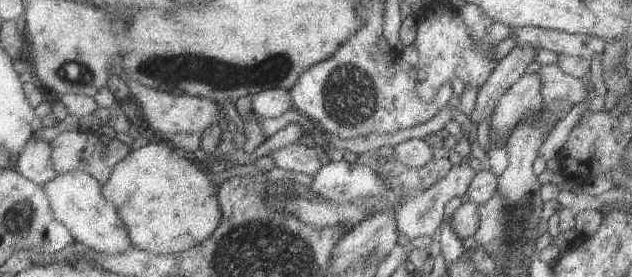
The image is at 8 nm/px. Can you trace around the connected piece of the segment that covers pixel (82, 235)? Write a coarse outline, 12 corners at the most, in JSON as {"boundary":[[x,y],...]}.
{"boundary":[[87,171],[44,188],[55,215],[94,251],[135,248],[118,205]]}

